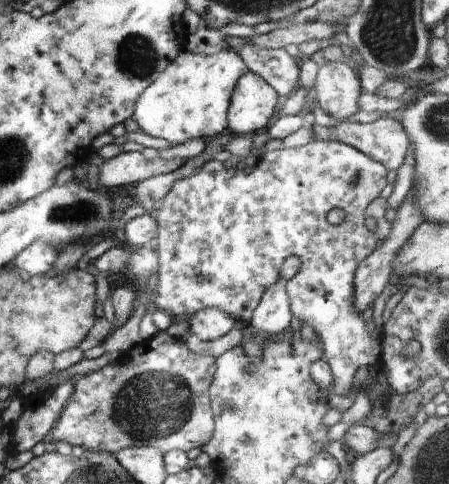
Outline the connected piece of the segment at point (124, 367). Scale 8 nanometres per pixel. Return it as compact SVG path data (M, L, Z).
M159 331L158 336L149 338L148 341L141 343L138 347L132 347L127 353L121 354L115 361L102 367L101 369L82 375L73 385L74 392L70 396L68 404L65 406L63 413L53 426L50 438L53 441L62 440L74 446L81 446L85 451L90 452L105 452L115 455L120 449L126 447L154 447L160 450L163 455L174 449L188 452L192 448L202 448L211 438L215 429L214 413L211 409L209 399L209 388L215 375L217 364L215 358L209 355L199 355L188 349L186 340L176 337L170 337L166 331Z

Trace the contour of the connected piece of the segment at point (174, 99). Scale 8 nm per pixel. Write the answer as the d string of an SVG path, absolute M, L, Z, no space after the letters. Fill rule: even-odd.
M229 49L211 55L184 50L140 94L133 119L146 134L164 138L175 145L194 138L209 141L220 137L228 131L226 110L230 106L232 91L239 78L248 71L241 55Z

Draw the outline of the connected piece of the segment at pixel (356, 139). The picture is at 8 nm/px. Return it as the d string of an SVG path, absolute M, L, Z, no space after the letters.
M385 116L371 123L361 123L346 119L345 121L340 121L336 126L325 127L314 124L312 128L315 139L319 141L336 141L354 147L356 150L367 154L373 161L383 164L388 171L398 170L402 166L409 147L409 138L402 123Z

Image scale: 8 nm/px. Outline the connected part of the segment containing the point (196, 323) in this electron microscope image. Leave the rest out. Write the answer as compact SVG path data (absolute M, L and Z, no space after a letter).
M212 307L195 312L188 321L192 335L195 334L202 340L216 340L230 332L232 328L241 327L241 323L228 313Z

